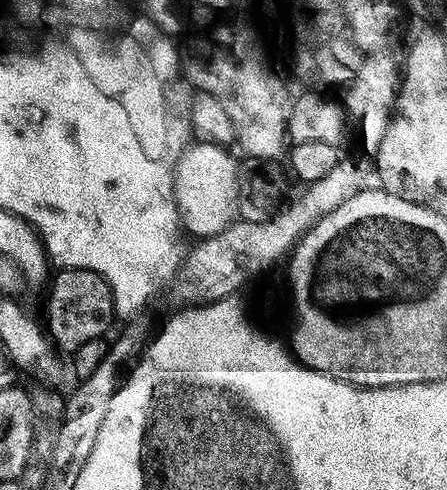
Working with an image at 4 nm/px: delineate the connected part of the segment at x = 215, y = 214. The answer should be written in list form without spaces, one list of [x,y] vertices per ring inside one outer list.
[[[201,142],[181,159],[176,186],[183,225],[196,238],[214,236],[231,227],[238,216],[242,195],[242,170],[227,147]]]

